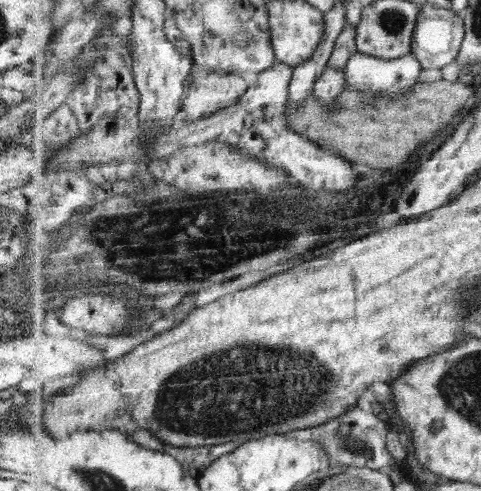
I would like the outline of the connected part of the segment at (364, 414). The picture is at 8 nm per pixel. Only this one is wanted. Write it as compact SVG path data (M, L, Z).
M353 406L343 416L334 418L327 423L311 427L310 440L323 444L329 462L331 464L355 466L355 468L373 468L374 470L387 470L396 472L399 462L392 458L387 448L387 437L389 437L389 424L381 422L377 415L371 410L363 410L359 406Z

